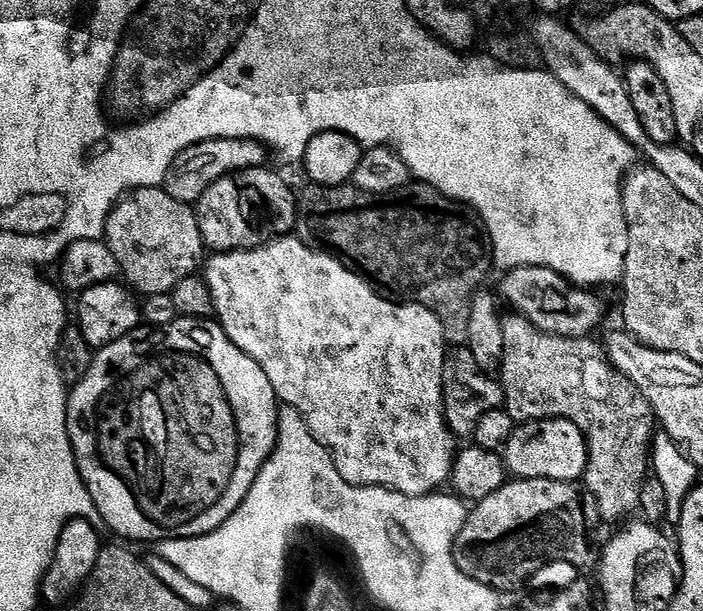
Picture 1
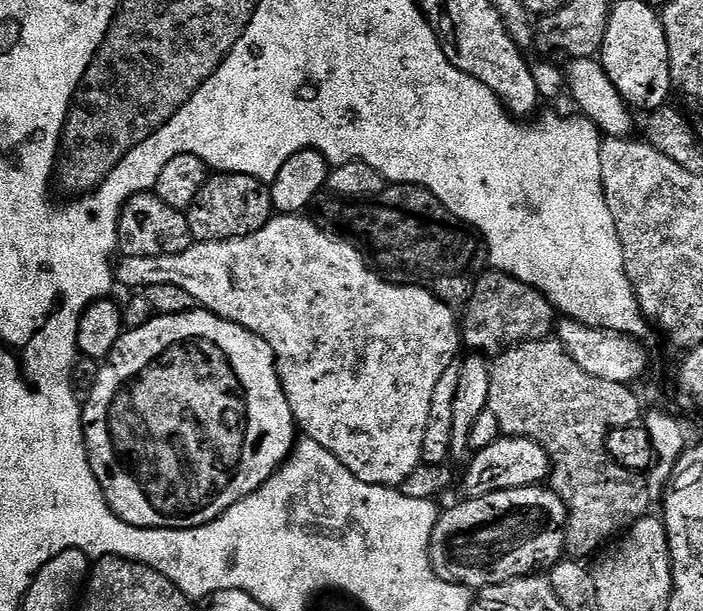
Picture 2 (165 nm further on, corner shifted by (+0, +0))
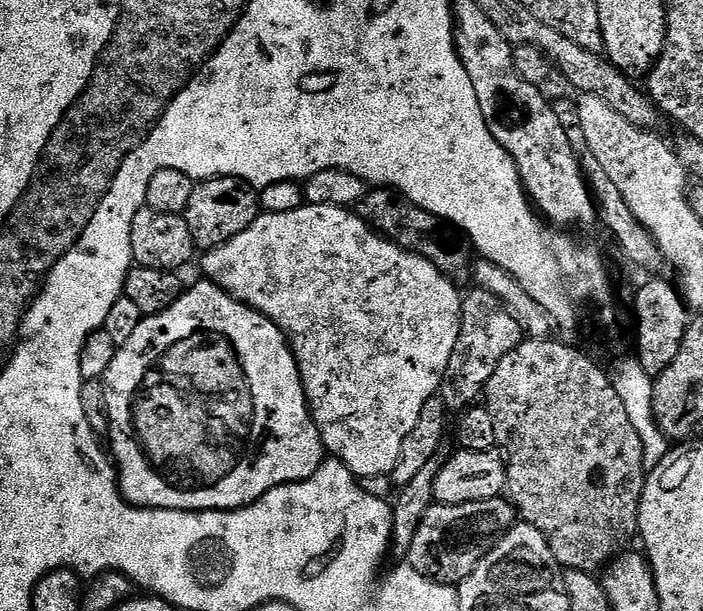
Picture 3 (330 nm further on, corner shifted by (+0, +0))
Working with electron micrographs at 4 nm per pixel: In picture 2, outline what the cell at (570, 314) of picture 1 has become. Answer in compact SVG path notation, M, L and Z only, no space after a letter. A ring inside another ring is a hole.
M487 270L475 277L472 294L463 305L462 340L476 354L499 354L526 340L546 340L554 332L554 309L538 290L504 272Z

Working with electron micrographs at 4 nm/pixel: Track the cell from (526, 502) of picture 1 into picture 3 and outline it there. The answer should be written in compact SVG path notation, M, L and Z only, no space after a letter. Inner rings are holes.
M504 498L465 504L433 503L418 526L418 534L414 534L414 542L406 549L407 563L427 580L459 586L476 563L491 553L497 537L507 532L517 520L516 507Z

